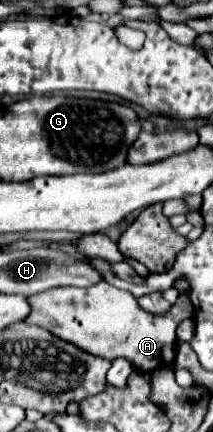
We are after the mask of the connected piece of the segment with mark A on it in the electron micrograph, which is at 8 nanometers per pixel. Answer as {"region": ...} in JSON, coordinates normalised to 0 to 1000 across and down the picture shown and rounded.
{"region":[[[465,653],[427,667],[249,667],[127,690],[146,727],[127,750],[202,755],[221,769],[343,792],[493,833],[596,829],[653,861],[718,861],[756,852],[812,852],[822,838],[822,759],[850,741],[887,736],[906,708],[878,681],[850,681],[775,731],[718,731],[653,713],[634,685],[606,671],[559,671],[502,653]]]}

